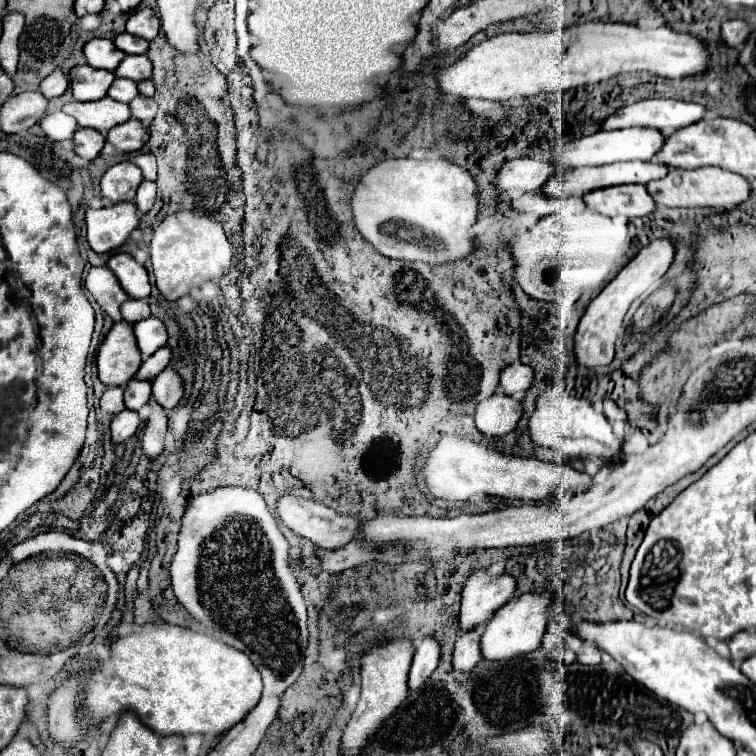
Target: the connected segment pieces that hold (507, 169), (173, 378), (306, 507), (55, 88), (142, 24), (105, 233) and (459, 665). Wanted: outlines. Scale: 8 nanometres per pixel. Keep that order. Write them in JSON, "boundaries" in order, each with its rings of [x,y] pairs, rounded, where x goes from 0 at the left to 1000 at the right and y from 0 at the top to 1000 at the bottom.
{"boundaries":[[[[676,210],[665,216],[657,226],[657,250],[663,253],[713,253],[724,234],[737,221],[726,213],[710,213],[710,210]]],[[[226,488],[213,491],[210,499],[200,504],[200,512],[202,512],[202,528],[213,533],[216,541],[229,541],[242,525],[242,504]]],[[[390,655],[369,657],[366,681],[369,681],[369,687],[377,697],[382,697],[385,702],[390,702],[393,708],[398,708],[403,713],[411,713],[419,724],[427,724],[427,726],[451,724],[454,718],[462,718],[475,702],[475,689],[472,687],[448,681],[448,679],[443,679],[440,673],[435,673],[433,668],[427,668],[422,663],[409,663],[409,660],[390,657]]],[[[73,91],[65,102],[60,102],[52,112],[52,120],[62,128],[62,131],[73,131],[81,128],[91,115],[91,104],[81,97],[81,91]]],[[[184,12],[181,17],[176,17],[168,28],[168,44],[184,46],[194,54],[205,52],[210,44],[210,22],[205,20],[202,12]]],[[[155,269],[136,276],[115,279],[115,319],[126,335],[157,329],[184,298],[181,274],[176,269]]],[[[618,835],[602,851],[599,885],[610,888],[610,890],[620,890],[634,874],[636,874],[636,866],[634,866],[634,837]]]]}

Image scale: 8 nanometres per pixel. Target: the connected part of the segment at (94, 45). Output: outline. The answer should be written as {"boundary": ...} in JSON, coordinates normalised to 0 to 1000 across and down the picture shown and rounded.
{"boundary":[[[134,49],[120,52],[110,62],[110,67],[112,67],[115,83],[120,89],[131,89],[131,91],[142,91],[142,94],[149,94],[165,75],[165,70],[157,67],[147,52],[134,52]]]}

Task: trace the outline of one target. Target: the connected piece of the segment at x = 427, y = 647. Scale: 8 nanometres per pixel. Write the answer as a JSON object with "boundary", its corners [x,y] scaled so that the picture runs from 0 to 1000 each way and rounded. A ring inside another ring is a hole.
{"boundary":[[[562,843],[552,851],[544,888],[541,888],[541,911],[552,914],[560,909],[560,903],[570,896],[581,877],[581,851],[573,843]]]}

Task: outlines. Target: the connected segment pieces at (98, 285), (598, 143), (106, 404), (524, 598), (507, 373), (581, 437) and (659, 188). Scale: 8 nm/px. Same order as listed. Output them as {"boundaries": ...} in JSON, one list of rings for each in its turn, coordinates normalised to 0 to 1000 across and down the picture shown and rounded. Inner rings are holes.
{"boundaries":[[[[123,353],[115,364],[112,380],[149,425],[163,425],[157,406],[163,398],[168,398],[168,388],[157,380],[157,372],[142,353]]],[[[835,168],[835,171],[813,171],[813,173],[790,173],[784,179],[758,184],[747,192],[739,192],[729,200],[729,213],[745,221],[774,221],[774,218],[806,218],[816,213],[861,213],[866,200],[872,200],[877,179],[866,171],[856,168]]],[[[142,512],[134,530],[131,530],[131,538],[139,544],[139,546],[160,546],[165,541],[165,533],[163,533],[163,512]]],[[[694,784],[687,792],[668,798],[642,827],[636,840],[636,866],[644,874],[671,874],[679,869],[697,866],[716,853],[721,837],[721,808],[729,806],[729,795],[716,784]]],[[[684,478],[665,488],[660,515],[668,522],[679,522],[684,517],[697,517],[702,512],[702,507],[705,507],[705,488],[700,483],[692,483]]],[[[731,507],[724,517],[718,517],[710,525],[708,544],[700,554],[700,575],[705,586],[716,591],[739,594],[755,604],[798,602],[798,604],[811,607],[819,599],[821,586],[824,586],[824,581],[819,581],[811,573],[806,554],[798,546],[792,546],[782,530],[776,530],[774,525],[755,522],[750,512],[742,507]]],[[[925,221],[925,224],[888,224],[877,237],[856,242],[856,253],[869,271],[882,274],[935,274],[935,276],[964,276],[983,269],[991,261],[991,242],[967,226],[951,221]]]]}

